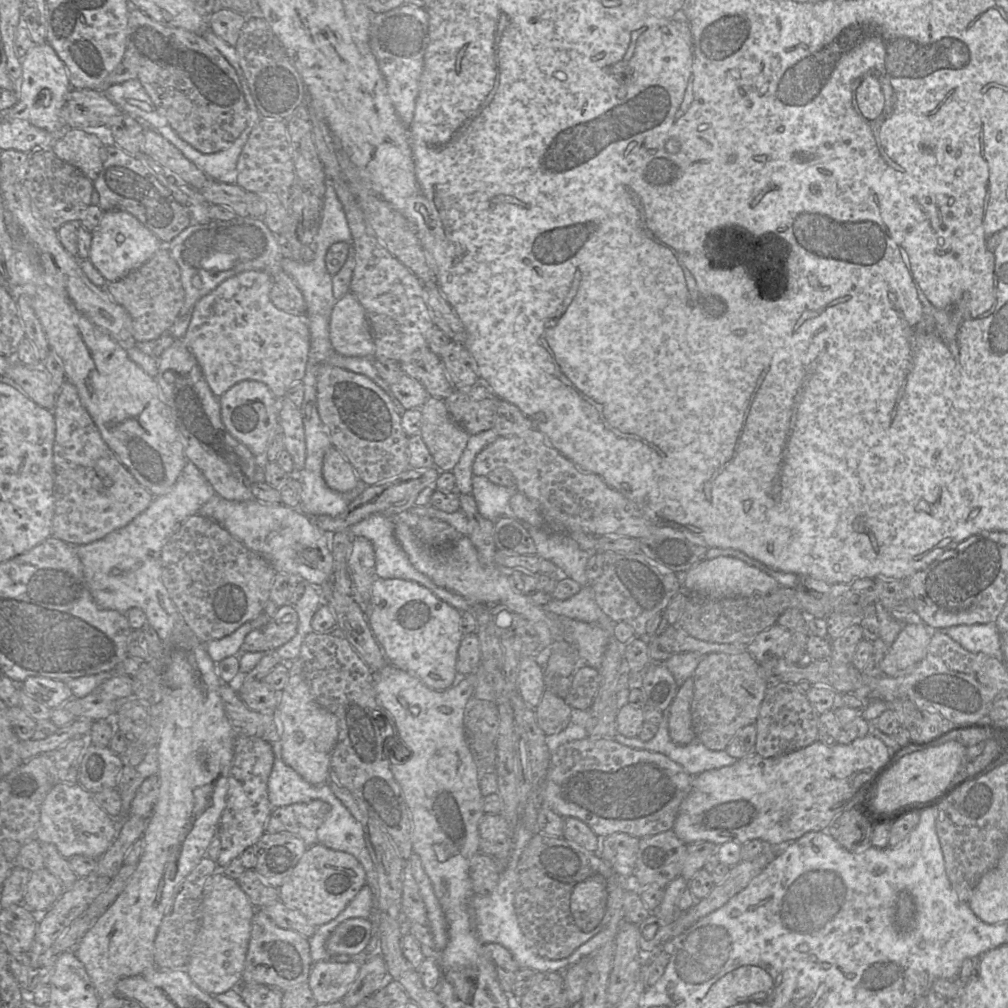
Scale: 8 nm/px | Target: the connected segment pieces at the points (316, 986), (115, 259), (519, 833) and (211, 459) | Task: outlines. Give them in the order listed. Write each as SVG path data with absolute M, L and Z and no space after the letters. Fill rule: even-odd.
M320 961L313 963L307 983L318 1004L340 1001L355 981L360 964Z
M106 211L97 228L91 232L89 260L107 283L123 278L146 263L164 245L135 216L126 211Z
M519 820L516 831L513 831L513 847L505 867L500 872L497 886L491 894L487 896L473 894L470 900L472 924L476 931L477 937L483 944L496 943L508 949L520 969L529 968L537 972L565 971L569 966L579 962L583 958L590 957L604 944L614 940L618 933L619 926L607 926L589 941L578 947L567 958L550 960L540 956L532 942L523 933L514 907L514 898L518 887L518 862L524 850L524 845L530 839L530 837L531 833L527 831L523 824L520 824Z
M183 338L174 339L172 345L157 359L155 378L182 435L186 459L202 472L216 495L236 502L254 499L251 487L256 457L226 429L221 418L219 397L212 392Z

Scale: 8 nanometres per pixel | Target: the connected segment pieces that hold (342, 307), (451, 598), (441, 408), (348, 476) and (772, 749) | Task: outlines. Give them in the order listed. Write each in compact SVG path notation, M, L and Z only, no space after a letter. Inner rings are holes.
M350 292L335 303L329 325L334 350L348 357L373 358L375 344L365 309Z
M373 514L360 522L353 524L348 529L354 538L365 537L372 543L375 554L375 570L379 578L397 578L414 581L429 589L437 598L446 602L458 611L464 612L469 610L469 604L463 597L435 585L426 575L413 567L407 554L404 552L395 537L395 522L393 517L382 514Z
M429 397L421 408L420 435L427 445L434 466L452 471L459 462L470 434L451 418L445 400Z
M334 447L329 448L323 458L322 476L326 485L344 493L358 485L358 476L350 462Z
M781 682L769 685L755 723L755 752L764 758L772 758L812 744L817 740L818 716L806 693L801 692L795 684Z

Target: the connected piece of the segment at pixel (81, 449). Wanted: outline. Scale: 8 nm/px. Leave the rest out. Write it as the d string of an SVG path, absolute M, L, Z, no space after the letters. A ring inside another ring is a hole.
M68 380L63 383L56 396L53 415L54 516L51 537L72 546L86 545L127 525L150 505L154 497L139 484L102 439L98 427L80 400L77 388Z

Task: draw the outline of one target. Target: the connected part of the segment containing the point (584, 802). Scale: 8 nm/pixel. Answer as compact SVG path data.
M592 738L566 742L551 753L550 766L540 786L542 805L563 818L574 817L603 839L623 832L638 839L672 830L680 804L691 790L694 776L668 756L646 749L635 749L611 738Z

